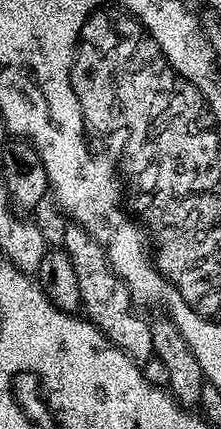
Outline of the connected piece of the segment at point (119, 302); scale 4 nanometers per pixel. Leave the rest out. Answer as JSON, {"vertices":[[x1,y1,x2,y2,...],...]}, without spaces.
{"vertices":[[69,226,61,247,71,258,71,266,75,269,81,308,86,319,96,325,113,345,127,353,135,364,142,366,153,356,150,323,135,312,135,301,129,287,109,264,106,245,96,240,88,227]]}

